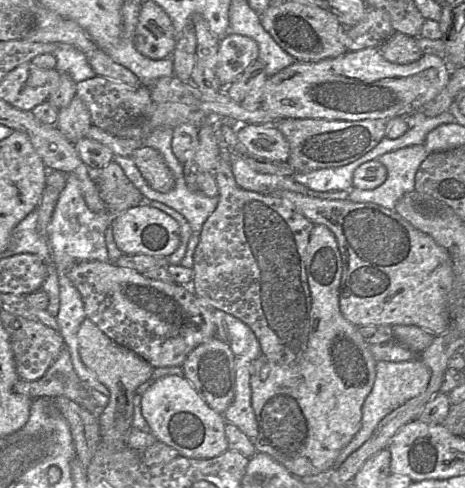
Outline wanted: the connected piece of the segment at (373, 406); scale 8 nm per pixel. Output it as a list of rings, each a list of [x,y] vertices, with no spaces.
[[[421,358],[402,362],[377,361],[375,372],[375,380],[372,389],[362,405],[361,428],[342,449],[337,457],[334,468],[339,467],[353,451],[358,449],[368,440],[379,422],[385,416],[408,400],[424,392],[430,381],[429,368]]]

